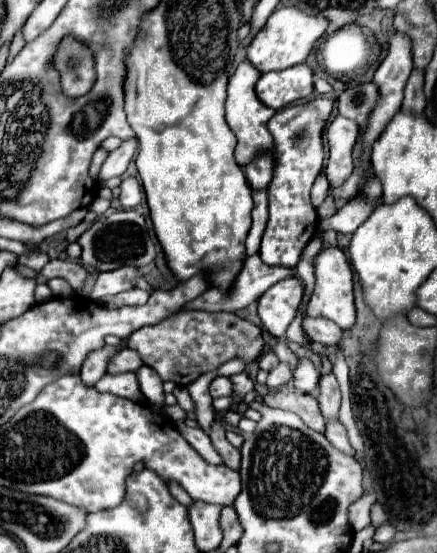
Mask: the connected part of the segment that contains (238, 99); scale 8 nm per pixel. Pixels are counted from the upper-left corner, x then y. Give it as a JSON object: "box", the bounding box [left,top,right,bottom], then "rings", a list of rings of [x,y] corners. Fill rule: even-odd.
{"box":[226,60,276,166],"rings":[[[244,60],[244,62],[236,68],[234,76],[232,76],[230,82],[228,82],[226,124],[228,124],[228,128],[234,132],[234,136],[238,138],[236,162],[238,162],[240,166],[246,166],[254,156],[258,156],[258,154],[262,154],[262,152],[274,156],[274,140],[272,140],[272,134],[268,132],[266,124],[268,124],[268,120],[274,116],[276,110],[264,106],[264,104],[258,100],[258,96],[256,96],[256,92],[254,92],[254,86],[256,86],[258,78],[260,78],[260,72],[258,72],[248,60]]]}

